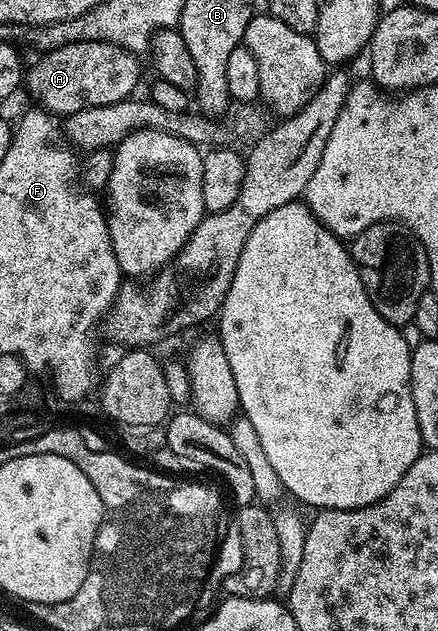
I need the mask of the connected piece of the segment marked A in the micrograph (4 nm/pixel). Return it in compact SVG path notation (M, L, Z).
M72 42L43 53L38 59L39 62L31 70L29 67L24 82L27 87L30 85L30 94L38 101L35 103L55 116L69 116L80 112L86 106L107 106L127 101L142 78L142 66L138 63L139 55L112 43Z

